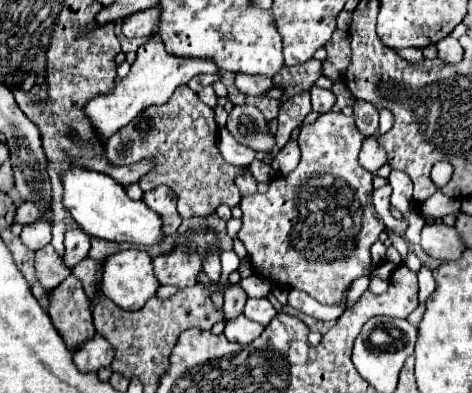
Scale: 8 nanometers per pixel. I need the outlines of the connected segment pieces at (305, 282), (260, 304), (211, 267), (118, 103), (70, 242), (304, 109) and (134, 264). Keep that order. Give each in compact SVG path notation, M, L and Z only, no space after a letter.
M333 111L323 113L315 123L301 127L301 161L297 169L287 177L279 177L277 183L269 185L267 193L255 193L253 197L241 199L243 227L237 237L243 241L249 253L249 261L255 273L263 275L269 281L301 289L323 305L341 303L351 281L369 275L373 263L369 249L385 225L377 217L371 203L373 175L365 171L357 161L361 143L363 139L355 127L353 117L345 117L343 113Z
M247 299L243 315L251 321L261 323L261 325L269 325L269 321L277 315L277 311L269 303L269 299Z
M215 251L209 255L209 259L205 259L205 275L211 281L219 281L219 277L221 277L221 263L219 263L219 255L215 255Z
M153 35L147 43L143 43L137 49L137 59L131 65L129 75L123 77L123 81L119 85L115 85L107 95L93 97L87 103L85 113L91 119L97 133L101 135L101 139L105 141L113 133L117 133L117 129L125 127L137 113L141 113L141 109L145 109L149 105L161 105L161 103L169 101L173 91L181 83L187 83L193 75L217 73L217 71L219 71L219 67L217 67L215 61L199 59L199 57L177 57L177 55L167 53L165 43L161 41L161 35Z
M81 227L77 229L69 229L65 233L65 265L67 267L75 267L81 259L87 257L89 253L89 247L91 247L91 239L85 235L85 231Z
M301 91L293 97L289 97L283 105L281 105L281 111L279 111L279 117L277 117L277 147L283 149L289 139L291 139L291 131L295 127L299 127L305 119L305 115L311 111L311 101L309 101L309 93L307 91Z
M127 249L107 257L103 265L103 275L101 275L101 293L121 309L129 309L129 311L141 309L155 295L157 289L159 289L159 281L153 275L151 257L145 251Z

